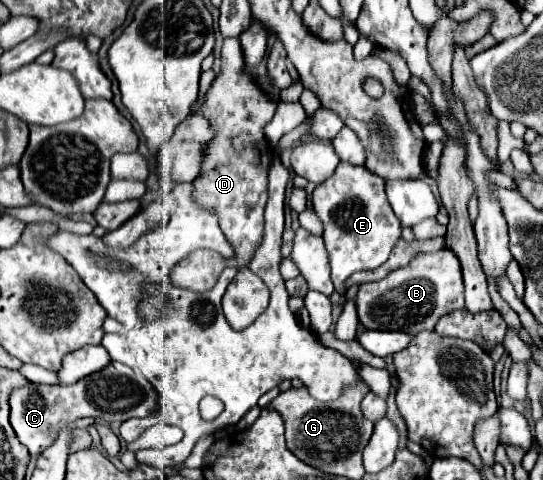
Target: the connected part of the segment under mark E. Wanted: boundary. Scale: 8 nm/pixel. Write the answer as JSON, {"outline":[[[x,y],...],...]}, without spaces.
{"outline":[[[346,161],[338,163],[334,175],[314,189],[312,205],[324,225],[324,245],[330,259],[332,283],[338,293],[344,293],[344,281],[354,271],[376,269],[386,263],[402,239],[402,223],[386,199],[384,179],[366,167],[356,167]]]}

